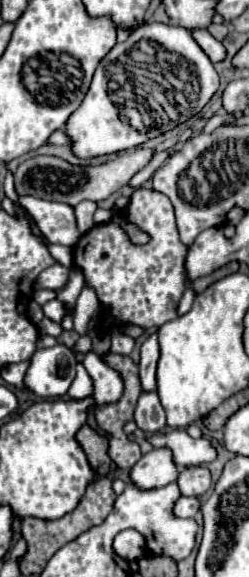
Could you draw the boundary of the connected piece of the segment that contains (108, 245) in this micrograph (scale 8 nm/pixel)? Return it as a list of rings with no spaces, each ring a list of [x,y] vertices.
[[[136,188],[120,216],[146,232],[150,236],[150,242],[142,246],[134,244],[116,222],[96,224],[76,242],[74,264],[84,274],[86,286],[96,292],[100,304],[106,308],[98,332],[108,332],[122,324],[158,328],[178,316],[174,304],[178,304],[188,286],[184,268],[188,246],[180,242],[170,200],[156,190]]]

